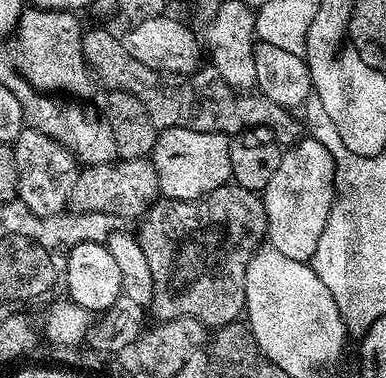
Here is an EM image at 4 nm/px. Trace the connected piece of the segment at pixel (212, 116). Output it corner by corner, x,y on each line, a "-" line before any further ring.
88,28
91,37
83,35
83,53
90,71
98,80
103,80
108,90
114,91
120,86
129,95
137,95
141,103
145,103
145,111
153,119
160,130
192,129
202,133
226,133
234,135
242,129
266,127
277,134
280,142
294,143
300,140
301,125
294,121
292,114
273,103
268,97
258,92
238,93
221,75
210,67
200,67
192,73
160,73
157,69
145,67
138,59
127,61
130,52
123,53
125,47
119,49
122,41
115,45
111,41
116,34
110,28

